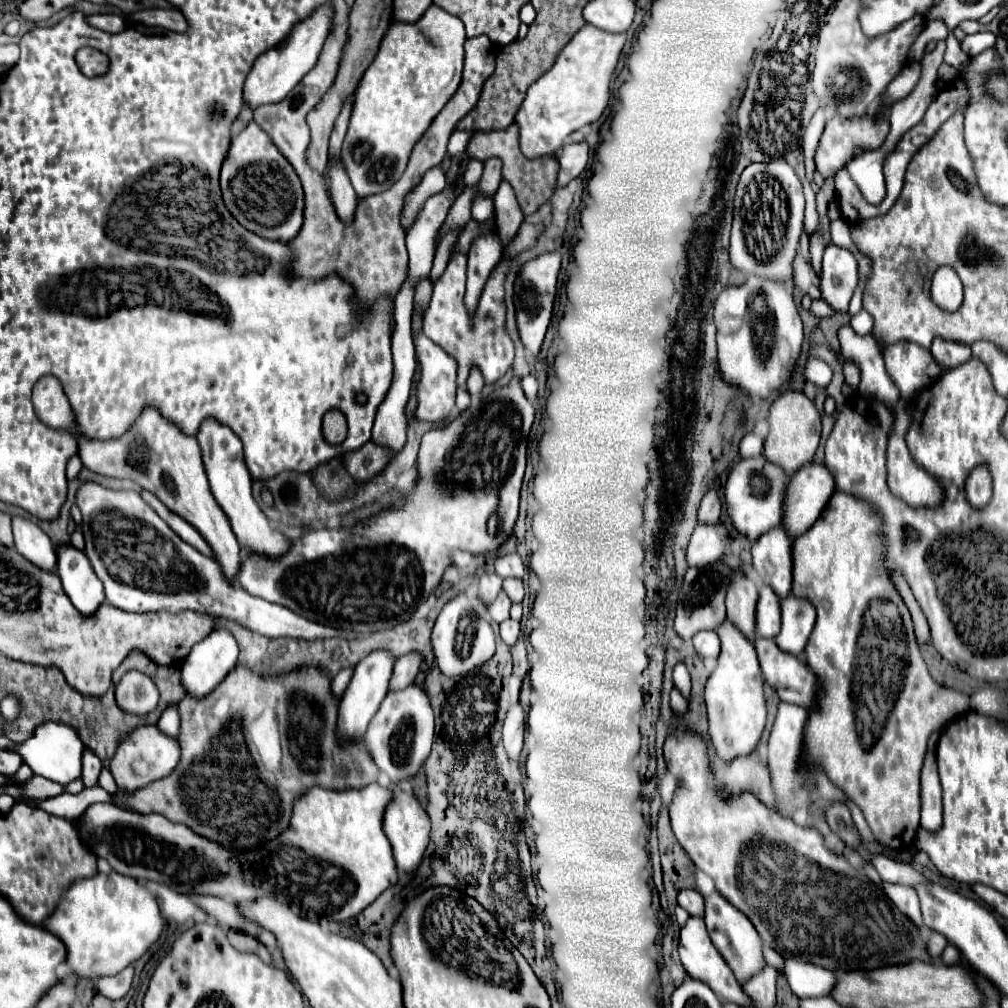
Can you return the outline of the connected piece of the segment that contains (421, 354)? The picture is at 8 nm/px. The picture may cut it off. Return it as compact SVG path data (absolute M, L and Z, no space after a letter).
M421 331L413 337L415 341L415 353L417 353L417 359L421 363L421 381L419 381L419 387L417 387L417 419L423 419L423 421L441 421L441 419L447 419L455 407L455 389L457 389L457 361L445 353L439 345L435 345L429 337L425 337Z

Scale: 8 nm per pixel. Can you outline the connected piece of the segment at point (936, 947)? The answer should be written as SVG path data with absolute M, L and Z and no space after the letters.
M933 931L929 933L929 943L927 943L927 953L929 953L931 961L939 961L939 959L941 959L941 953L943 953L945 945L947 945L947 939L945 939L943 935L939 935L939 933L933 933Z

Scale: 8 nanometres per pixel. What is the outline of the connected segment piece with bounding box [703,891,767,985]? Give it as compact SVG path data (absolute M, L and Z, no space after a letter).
M713 891L705 897L705 925L709 931L709 937L713 945L719 949L731 971L735 973L739 985L745 985L751 977L763 971L765 955L763 955L763 941L755 929L755 925L749 921L745 913L741 913L735 905L731 905L719 891Z

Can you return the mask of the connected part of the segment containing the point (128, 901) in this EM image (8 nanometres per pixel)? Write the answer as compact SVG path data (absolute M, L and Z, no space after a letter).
M117 871L75 881L63 895L63 905L51 915L51 921L43 923L43 927L63 939L67 945L67 963L81 977L119 973L161 937L165 925L159 901L147 885Z

